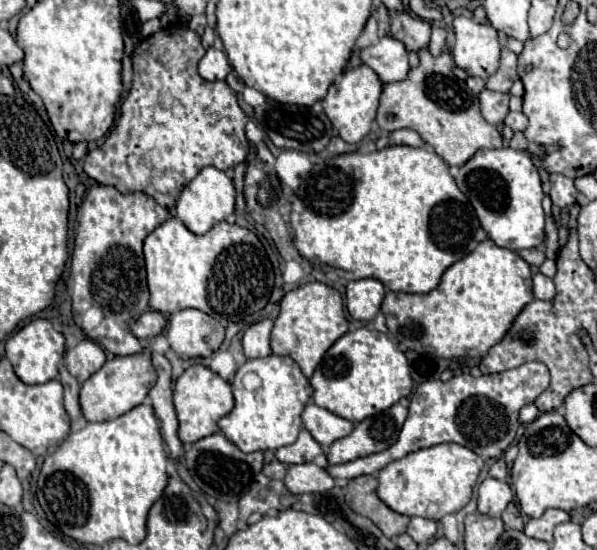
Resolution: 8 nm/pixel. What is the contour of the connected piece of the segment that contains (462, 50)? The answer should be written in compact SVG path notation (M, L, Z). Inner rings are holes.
M465 16L455 18L453 28L455 42L451 46L451 54L455 64L469 76L487 80L499 66L501 46L497 42L497 30Z

